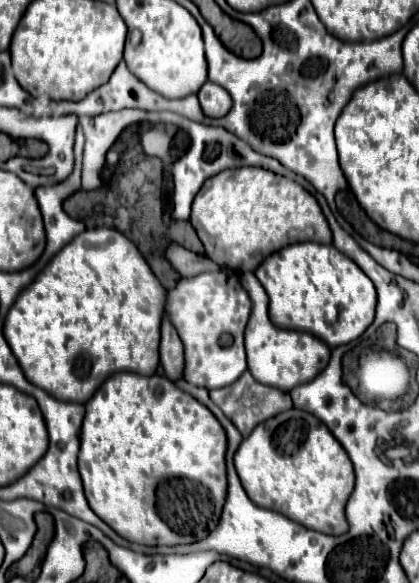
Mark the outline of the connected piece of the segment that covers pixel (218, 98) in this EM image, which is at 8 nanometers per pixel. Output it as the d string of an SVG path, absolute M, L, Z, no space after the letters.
M206 82L206 84L200 88L198 100L200 100L200 106L202 106L202 110L204 110L204 114L206 114L208 118L220 118L220 116L224 116L224 114L230 110L230 106L232 106L230 94L228 94L222 86L218 86L218 84L214 84L214 82Z

